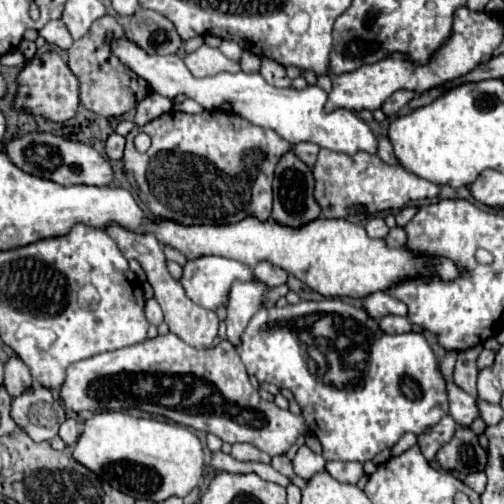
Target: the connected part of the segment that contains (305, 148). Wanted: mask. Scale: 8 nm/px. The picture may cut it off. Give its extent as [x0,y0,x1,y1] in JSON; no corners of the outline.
[294,143,320,167]

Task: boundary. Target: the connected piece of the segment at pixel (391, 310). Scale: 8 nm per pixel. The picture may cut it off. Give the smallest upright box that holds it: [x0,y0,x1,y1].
[362,293,406,321]

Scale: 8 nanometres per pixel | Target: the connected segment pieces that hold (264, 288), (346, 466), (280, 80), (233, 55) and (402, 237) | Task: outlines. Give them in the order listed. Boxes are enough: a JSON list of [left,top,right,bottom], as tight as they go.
[[226,279,270,345],[326,461,364,483],[260,57,291,87],[220,41,242,61],[384,227,406,249]]

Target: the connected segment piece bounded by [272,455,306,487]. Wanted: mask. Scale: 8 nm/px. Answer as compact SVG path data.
M286 455L272 457L272 467L274 467L276 471L280 471L282 475L286 475L286 477L290 479L290 483L294 483L294 485L298 485L298 487L304 487L304 485L306 485L306 481L304 481L304 479L300 479L300 477L294 473L292 463L290 463L290 459L288 459Z

